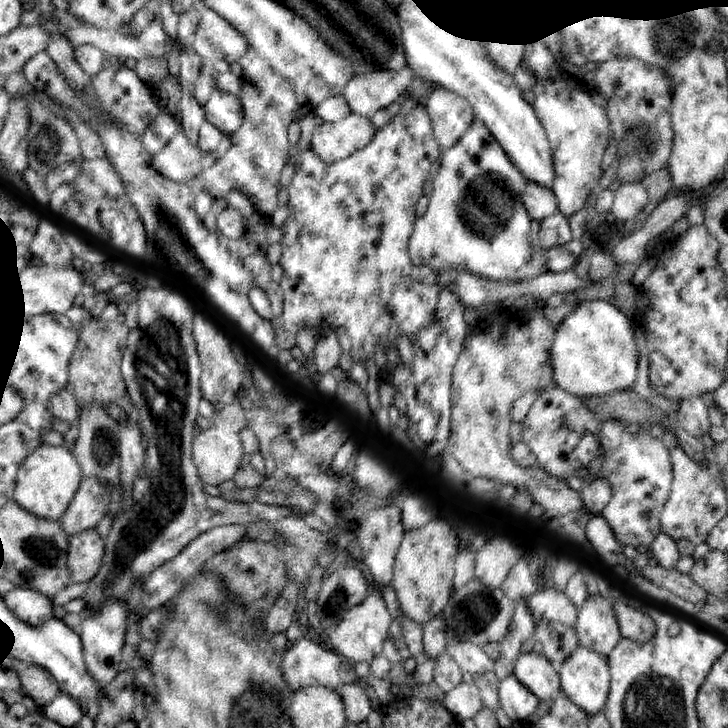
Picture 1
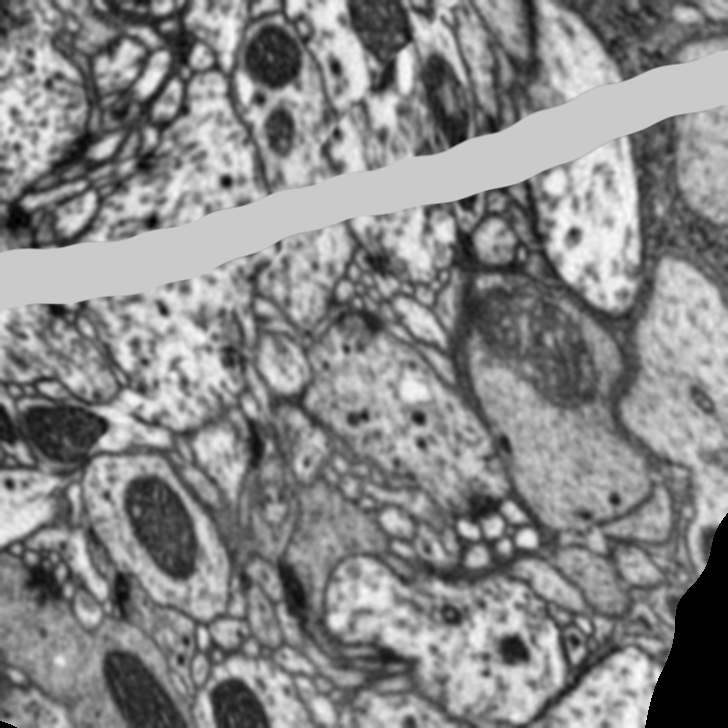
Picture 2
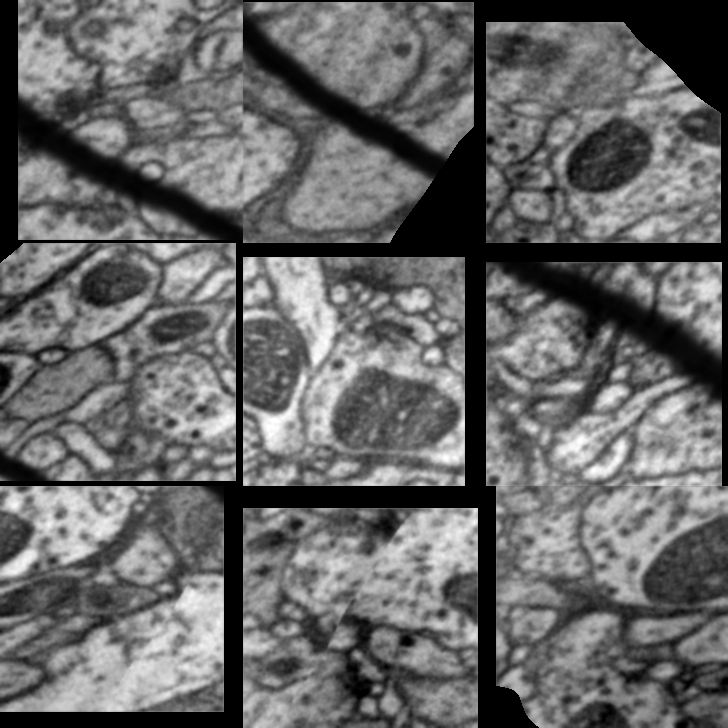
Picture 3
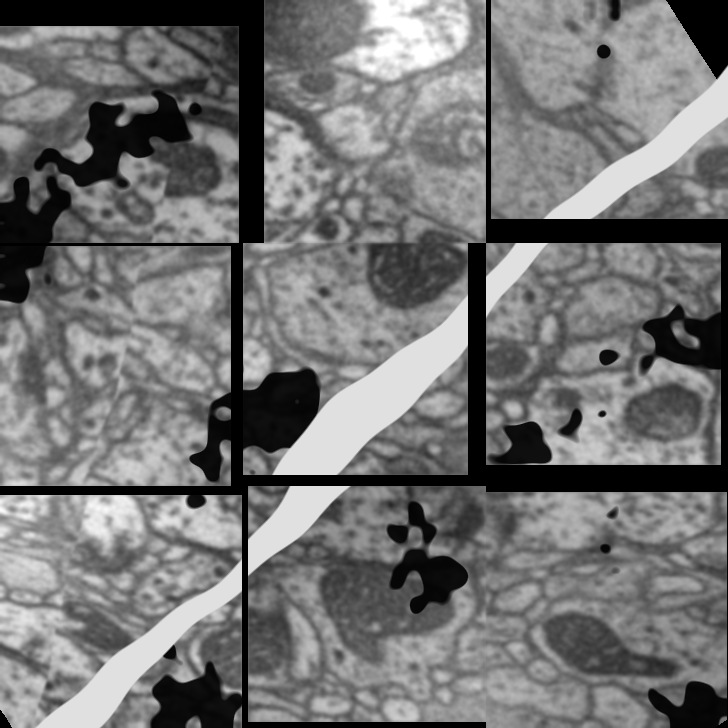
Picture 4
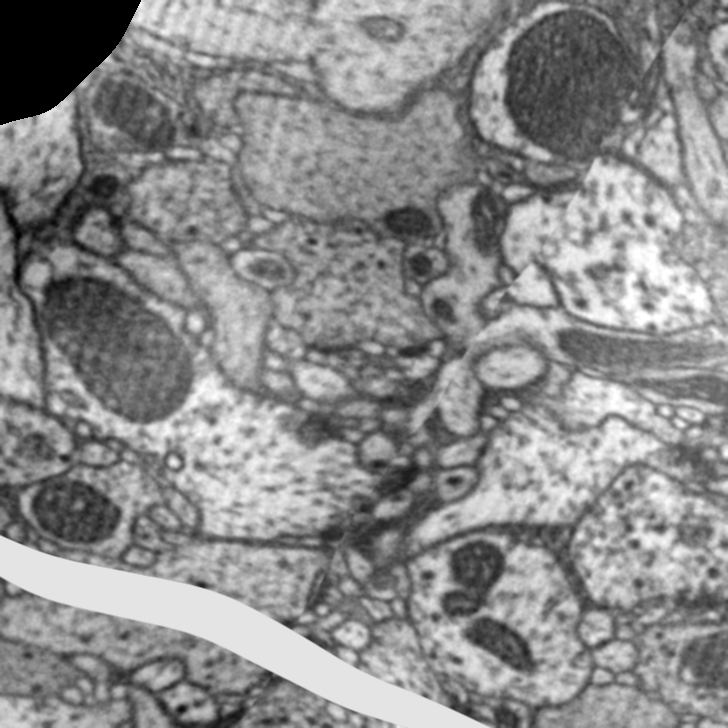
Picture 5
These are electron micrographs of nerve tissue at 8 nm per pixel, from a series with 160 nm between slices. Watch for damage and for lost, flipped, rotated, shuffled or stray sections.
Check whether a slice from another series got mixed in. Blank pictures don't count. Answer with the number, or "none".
1

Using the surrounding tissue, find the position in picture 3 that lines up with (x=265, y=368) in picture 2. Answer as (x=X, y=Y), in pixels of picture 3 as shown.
(x=109, y=121)

